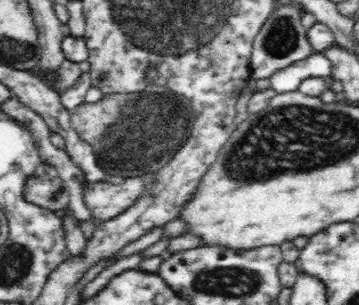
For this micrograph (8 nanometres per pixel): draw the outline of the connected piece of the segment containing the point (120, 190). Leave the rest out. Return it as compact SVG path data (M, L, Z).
M123 178L119 185L107 181L88 182L83 199L93 218L110 220L131 207L146 187L142 178Z

